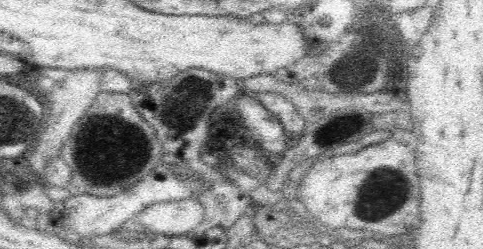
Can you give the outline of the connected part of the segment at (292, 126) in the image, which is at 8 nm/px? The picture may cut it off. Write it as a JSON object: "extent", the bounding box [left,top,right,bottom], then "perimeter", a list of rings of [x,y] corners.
{"extent":[254,93,308,143],"perimeter":[[[258,93],[254,97],[280,120],[286,139],[290,139],[291,143],[298,141],[305,134],[308,123],[291,101],[276,93]]]}

